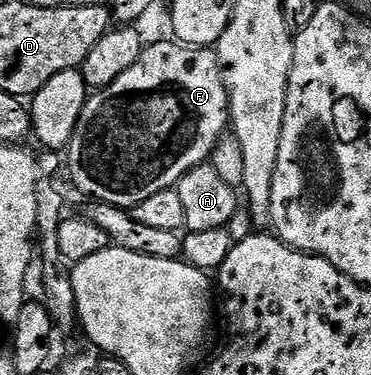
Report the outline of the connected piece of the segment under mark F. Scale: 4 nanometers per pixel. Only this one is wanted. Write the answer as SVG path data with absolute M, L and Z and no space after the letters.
M170 41L150 45L126 74L89 95L66 149L66 172L68 168L77 190L93 201L130 210L138 202L146 202L146 198L158 194L158 190L175 188L191 168L205 163L229 124L224 72L213 49Z

